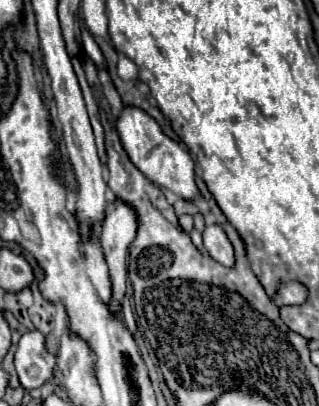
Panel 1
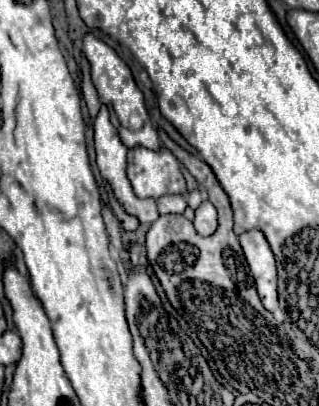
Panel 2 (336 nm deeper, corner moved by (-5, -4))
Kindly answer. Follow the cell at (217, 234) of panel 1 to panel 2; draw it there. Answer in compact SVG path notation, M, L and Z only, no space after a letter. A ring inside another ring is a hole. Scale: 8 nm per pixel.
M203 201L201 207L195 211L193 225L201 237L209 237L217 231L217 211L209 201Z

